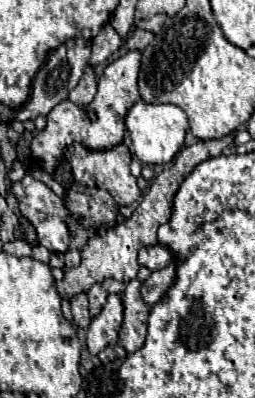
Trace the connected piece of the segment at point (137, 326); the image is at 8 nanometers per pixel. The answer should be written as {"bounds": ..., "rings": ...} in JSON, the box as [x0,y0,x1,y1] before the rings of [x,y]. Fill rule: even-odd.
{"bounds":[118,280,148,352],"rings":[[[132,280],[126,284],[122,292],[124,304],[124,320],[118,332],[118,344],[126,348],[126,352],[134,352],[144,344],[146,338],[146,320],[148,320],[148,306],[140,298],[140,282]]]}

